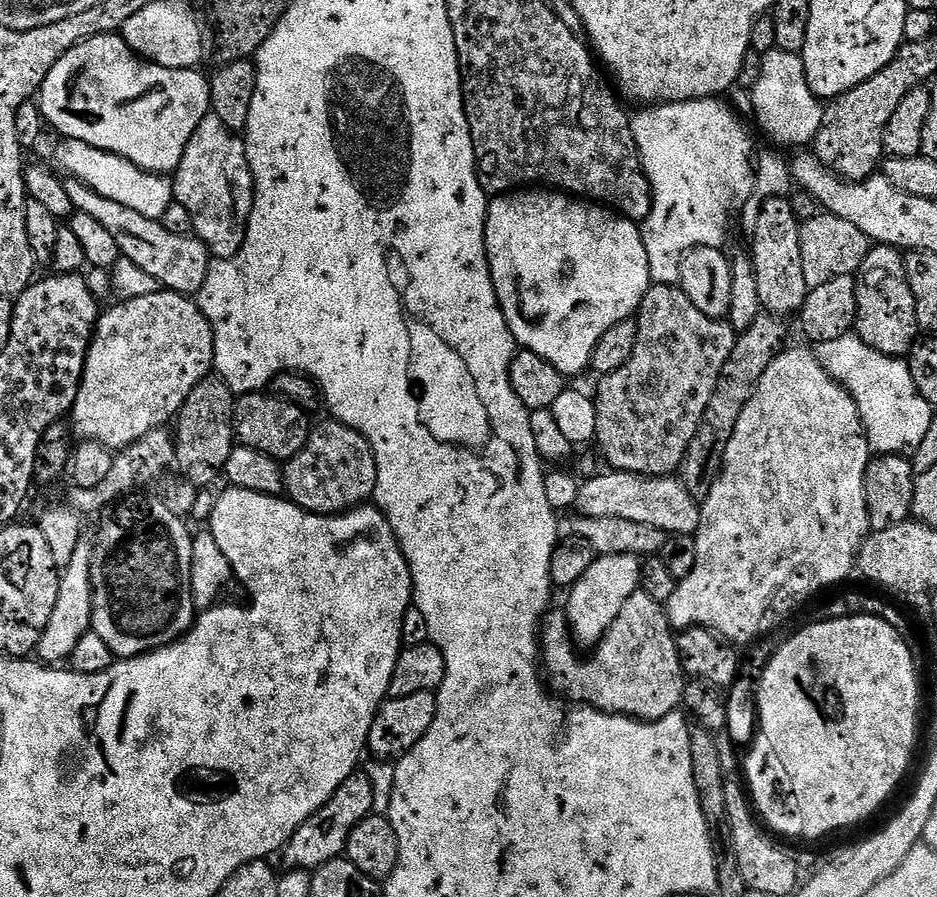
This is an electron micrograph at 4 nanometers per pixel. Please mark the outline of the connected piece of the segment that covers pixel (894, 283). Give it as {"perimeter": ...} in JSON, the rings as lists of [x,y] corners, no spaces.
{"perimeter":[[[869,247],[868,256],[856,276],[855,335],[861,336],[871,348],[882,354],[904,358],[918,339],[919,327],[914,294],[906,278],[904,252],[898,248]]]}

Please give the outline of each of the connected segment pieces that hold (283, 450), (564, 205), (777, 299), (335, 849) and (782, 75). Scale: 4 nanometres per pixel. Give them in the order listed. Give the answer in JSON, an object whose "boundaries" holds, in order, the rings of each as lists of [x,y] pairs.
{"boundaries":[[[[250,392],[241,395],[235,401],[232,414],[234,436],[243,447],[253,448],[276,460],[287,462],[294,456],[300,455],[306,446],[310,423],[309,413],[289,400],[279,399],[271,394]]],[[[513,190],[507,194],[489,199],[486,226],[484,227],[484,245],[486,246],[488,265],[494,282],[496,297],[517,345],[523,351],[538,354],[538,358],[550,362],[550,366],[557,368],[565,378],[572,378],[572,376],[578,375],[579,372],[585,371],[587,373],[589,371],[592,355],[600,339],[616,324],[621,324],[623,320],[635,317],[639,313],[642,298],[654,283],[650,274],[650,262],[646,258],[644,233],[637,221],[628,220],[625,216],[613,212],[610,208],[593,204],[583,198],[577,198],[559,190]]],[[[799,227],[790,228],[754,228],[752,236],[751,275],[758,278],[758,298],[761,309],[776,318],[788,318],[788,315],[799,313],[806,302],[810,289],[806,286],[806,274],[802,274],[802,238]]],[[[357,770],[350,778],[346,778],[346,782],[338,786],[335,794],[313,816],[306,818],[306,822],[302,822],[302,826],[298,826],[296,833],[285,842],[282,857],[284,856],[289,869],[315,870],[326,862],[337,859],[347,849],[354,826],[373,815],[372,803],[376,800],[376,792],[372,789],[371,778],[362,773],[363,771]]],[[[777,47],[763,53],[758,86],[750,89],[750,96],[752,96],[752,112],[756,115],[757,126],[774,143],[781,144],[784,148],[811,145],[824,125],[825,105],[820,97],[814,94],[814,90],[810,90],[801,53],[787,52]]]]}

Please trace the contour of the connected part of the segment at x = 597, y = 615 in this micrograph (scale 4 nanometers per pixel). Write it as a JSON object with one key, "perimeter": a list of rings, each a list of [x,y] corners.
{"perimeter":[[[614,554],[613,556],[597,556],[596,561],[586,573],[577,579],[567,593],[568,627],[572,639],[577,645],[595,646],[608,633],[614,618],[618,618],[626,598],[630,598],[642,584],[642,560],[638,556]]]}

